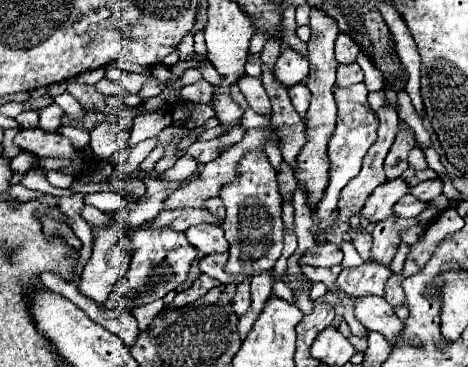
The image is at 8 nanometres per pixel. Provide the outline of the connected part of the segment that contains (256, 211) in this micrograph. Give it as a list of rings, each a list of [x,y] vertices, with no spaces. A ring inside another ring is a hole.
[[[248,152],[240,160],[240,178],[224,186],[220,198],[226,206],[226,220],[222,224],[226,240],[230,244],[230,260],[226,270],[240,276],[256,276],[270,270],[282,254],[284,224],[282,224],[282,196],[278,190],[276,170],[270,166],[266,154]]]

